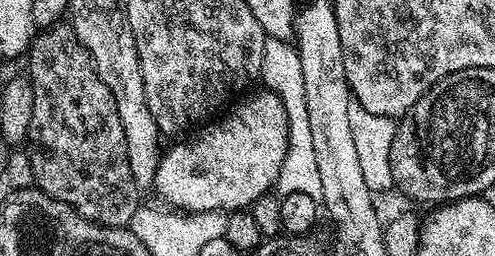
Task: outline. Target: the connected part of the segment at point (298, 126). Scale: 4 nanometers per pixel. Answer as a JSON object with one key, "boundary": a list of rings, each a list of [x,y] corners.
{"boundary":[[[267,38],[264,47],[264,56],[261,59],[259,80],[267,90],[277,94],[285,109],[289,125],[289,143],[280,167],[279,177],[275,190],[279,196],[300,193],[310,189],[313,198],[321,202],[320,171],[317,170],[316,154],[313,149],[312,131],[309,129],[308,103],[305,102],[303,67],[297,48],[291,43],[274,38]]]}

